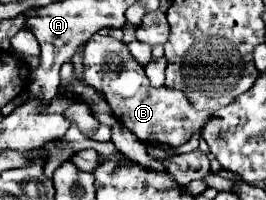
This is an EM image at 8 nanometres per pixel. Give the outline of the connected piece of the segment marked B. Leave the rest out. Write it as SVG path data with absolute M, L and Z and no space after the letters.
M94 34L84 50L84 82L100 90L110 104L116 120L128 128L144 144L160 144L178 148L186 144L194 132L198 132L212 112L196 110L182 90L172 88L152 88L142 64L134 60L128 46L112 36Z

